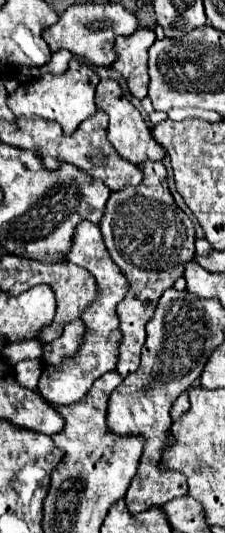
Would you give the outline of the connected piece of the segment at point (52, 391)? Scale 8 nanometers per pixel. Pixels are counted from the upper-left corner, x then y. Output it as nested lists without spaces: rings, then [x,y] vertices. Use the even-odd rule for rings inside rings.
[[[85,221],[85,223],[77,225],[77,231],[73,235],[71,253],[65,255],[65,261],[71,261],[71,263],[87,269],[95,277],[97,299],[81,315],[81,321],[83,321],[87,333],[85,333],[85,341],[79,345],[79,351],[57,367],[49,367],[49,365],[43,367],[43,375],[39,379],[37,391],[45,397],[47,403],[53,403],[53,405],[71,405],[71,403],[79,401],[91,389],[91,385],[97,377],[115,369],[115,365],[119,361],[119,345],[121,345],[121,329],[119,329],[119,317],[117,317],[115,307],[127,293],[127,279],[119,271],[119,267],[111,261],[111,257],[105,249],[101,231],[95,223]]]

